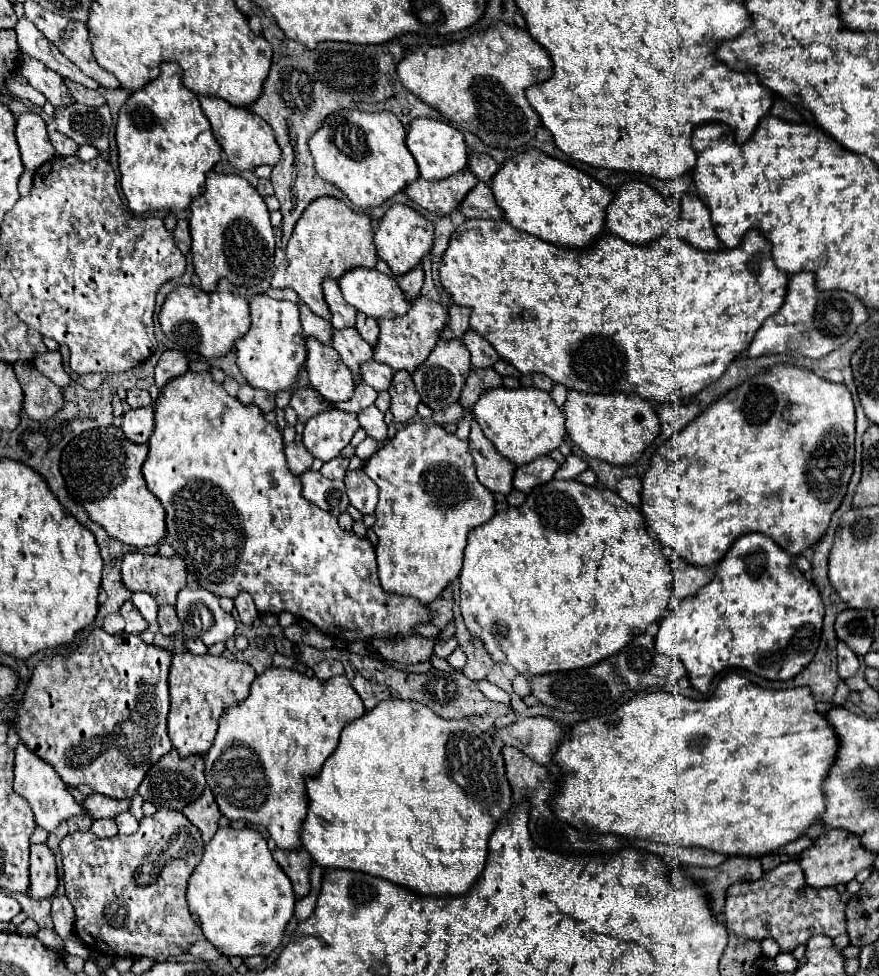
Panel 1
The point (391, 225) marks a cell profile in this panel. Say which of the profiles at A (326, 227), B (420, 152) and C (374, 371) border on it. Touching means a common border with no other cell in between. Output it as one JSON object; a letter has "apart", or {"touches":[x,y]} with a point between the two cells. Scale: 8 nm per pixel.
{"A":{"touches":[374,244]},"B":"apart","C":"apart"}

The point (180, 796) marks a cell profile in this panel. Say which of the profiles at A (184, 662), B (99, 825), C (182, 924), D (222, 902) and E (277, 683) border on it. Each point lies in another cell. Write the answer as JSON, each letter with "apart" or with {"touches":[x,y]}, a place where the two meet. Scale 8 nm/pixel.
{"A":{"touches":[186,756]},"B":"apart","C":{"touches":[170,810]},"D":"apart","E":{"touches":[203,771]}}

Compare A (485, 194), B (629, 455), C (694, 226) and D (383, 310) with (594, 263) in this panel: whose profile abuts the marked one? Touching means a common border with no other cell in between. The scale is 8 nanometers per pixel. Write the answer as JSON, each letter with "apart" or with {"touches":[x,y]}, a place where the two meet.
{"A":{"touches":[485,218]},"B":{"touches":[612,393]},"C":{"touches":[695,246]},"D":"apart"}

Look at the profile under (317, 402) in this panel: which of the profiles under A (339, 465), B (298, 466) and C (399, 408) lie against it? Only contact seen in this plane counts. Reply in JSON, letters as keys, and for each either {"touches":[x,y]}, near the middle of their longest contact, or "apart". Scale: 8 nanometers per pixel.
{"A":"apart","B":"apart","C":"apart"}

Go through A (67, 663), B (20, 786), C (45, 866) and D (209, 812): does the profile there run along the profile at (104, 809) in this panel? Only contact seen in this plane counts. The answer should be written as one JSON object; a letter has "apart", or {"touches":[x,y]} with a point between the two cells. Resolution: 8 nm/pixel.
{"A":{"touches":[111,796]},"B":{"touches":[85,809]},"C":"apart","D":"apart"}

